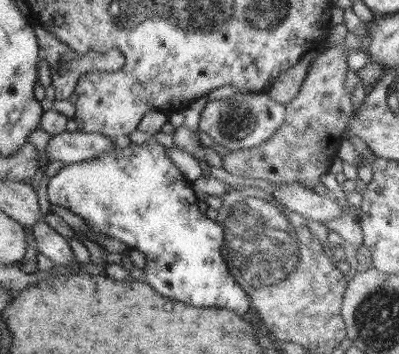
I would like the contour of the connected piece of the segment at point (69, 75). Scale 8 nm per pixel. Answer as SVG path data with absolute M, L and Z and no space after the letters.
M34 25L34 33L36 33L37 42L40 46L41 57L48 62L51 70L52 86L54 86L55 99L68 100L70 96L75 93L78 79L83 74L89 72L114 72L125 64L125 57L122 52L116 48L110 49L110 51L100 52L88 52L86 54L77 54L69 45L60 41L50 30L44 29L44 26Z

